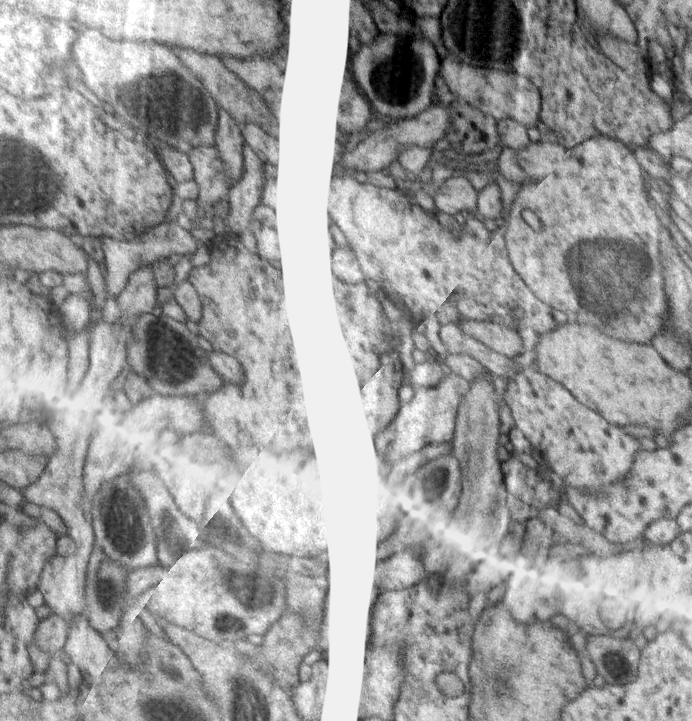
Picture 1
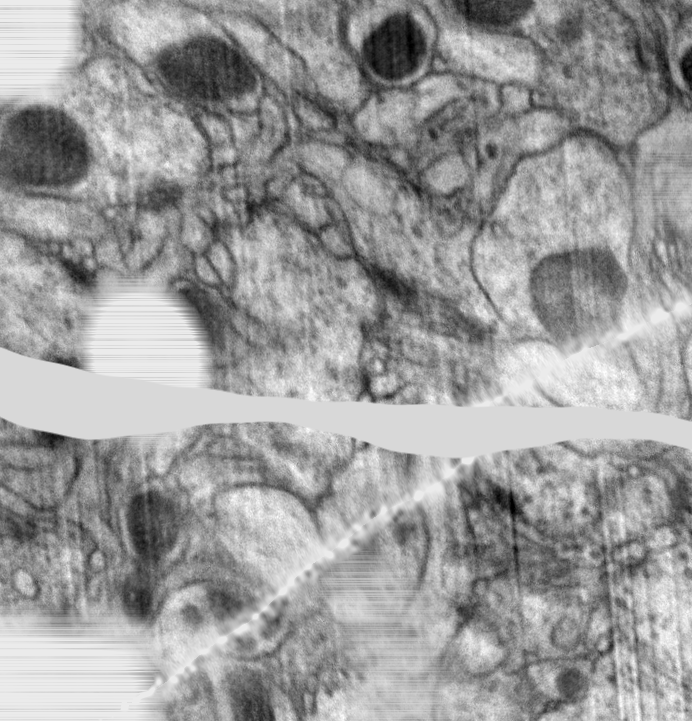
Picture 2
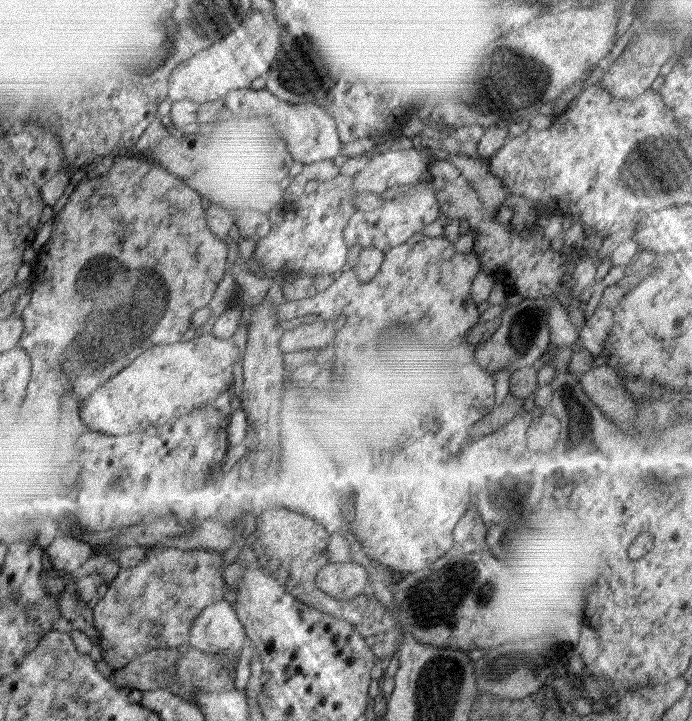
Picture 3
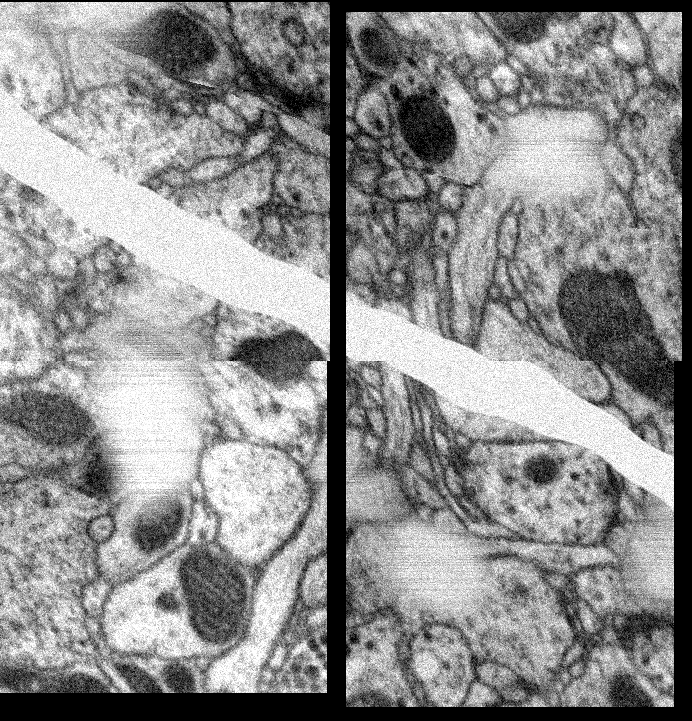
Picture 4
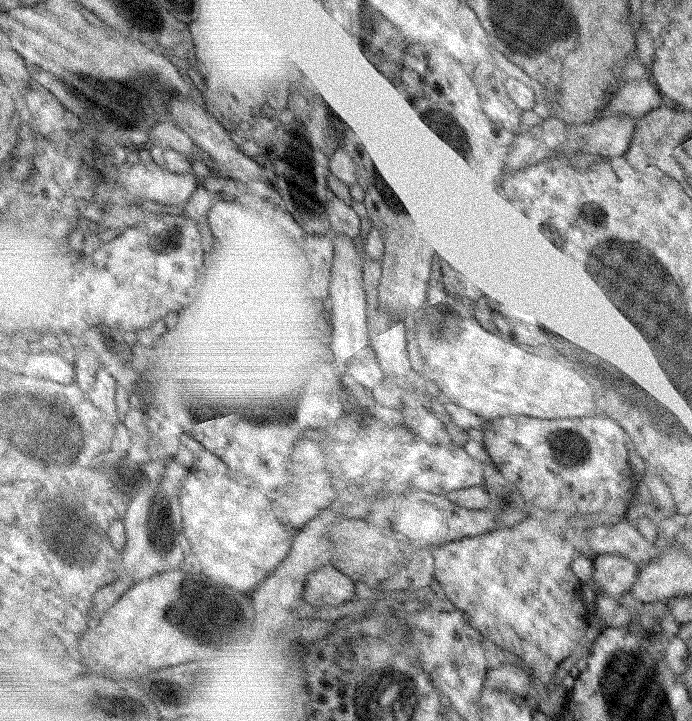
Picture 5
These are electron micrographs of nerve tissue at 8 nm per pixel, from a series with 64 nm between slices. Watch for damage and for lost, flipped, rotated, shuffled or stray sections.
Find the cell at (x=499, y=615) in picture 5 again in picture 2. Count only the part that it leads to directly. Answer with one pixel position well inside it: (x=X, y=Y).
(x=531, y=615)

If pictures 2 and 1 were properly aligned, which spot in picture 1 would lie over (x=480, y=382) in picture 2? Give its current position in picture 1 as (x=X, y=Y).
(x=520, y=371)

